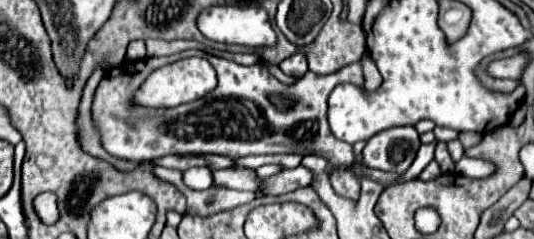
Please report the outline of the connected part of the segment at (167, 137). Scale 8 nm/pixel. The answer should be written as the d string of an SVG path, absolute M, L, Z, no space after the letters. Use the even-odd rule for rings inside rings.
M185 50L165 58L145 58L141 62L123 62L117 68L111 68L107 78L99 84L93 100L93 116L101 130L103 148L121 160L143 162L157 160L167 154L221 154L229 158L241 158L251 154L321 154L329 164L337 166L333 172L333 190L343 196L357 200L359 180L347 170L355 160L353 146L333 138L327 122L327 98L331 90L341 84L351 82L363 86L361 64L353 62L333 74L315 74L307 72L297 84L281 84L263 62L253 66L241 66L237 62L211 56L201 50ZM187 56L209 56L213 68L217 70L219 84L207 96L181 104L175 108L145 108L133 102L135 90L145 82L147 76L165 66L171 58ZM273 96L289 100L289 108L281 110L271 104Z

